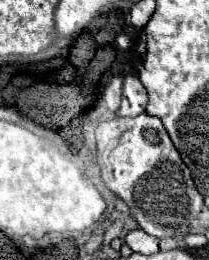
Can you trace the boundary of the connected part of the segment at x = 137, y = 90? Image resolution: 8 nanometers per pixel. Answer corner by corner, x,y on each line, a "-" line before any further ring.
127,74
123,82
123,100
117,116
137,116
147,108
147,92
135,74

